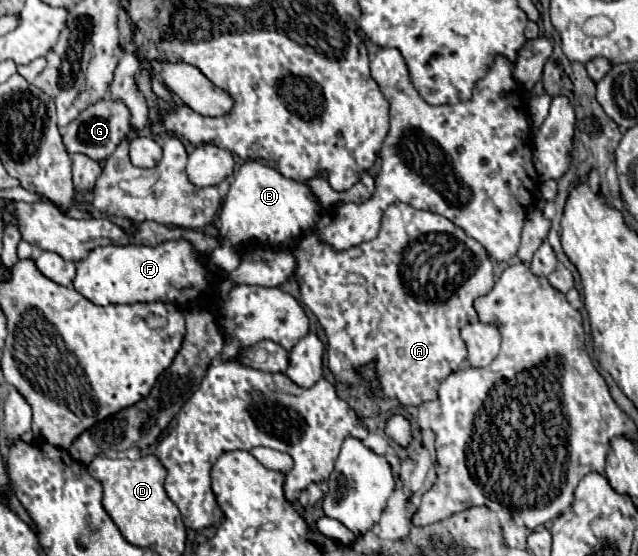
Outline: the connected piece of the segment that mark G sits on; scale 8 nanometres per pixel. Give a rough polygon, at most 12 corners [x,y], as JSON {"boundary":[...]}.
{"boundary":[[102,98],[64,128],[68,154],[106,160],[130,132],[130,110]]}

